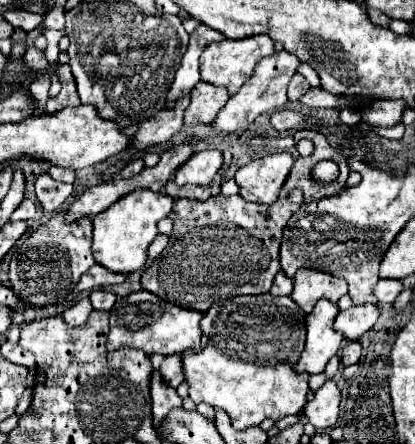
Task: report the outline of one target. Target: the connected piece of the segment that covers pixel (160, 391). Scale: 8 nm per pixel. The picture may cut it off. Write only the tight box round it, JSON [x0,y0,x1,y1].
[151,370,181,428]

